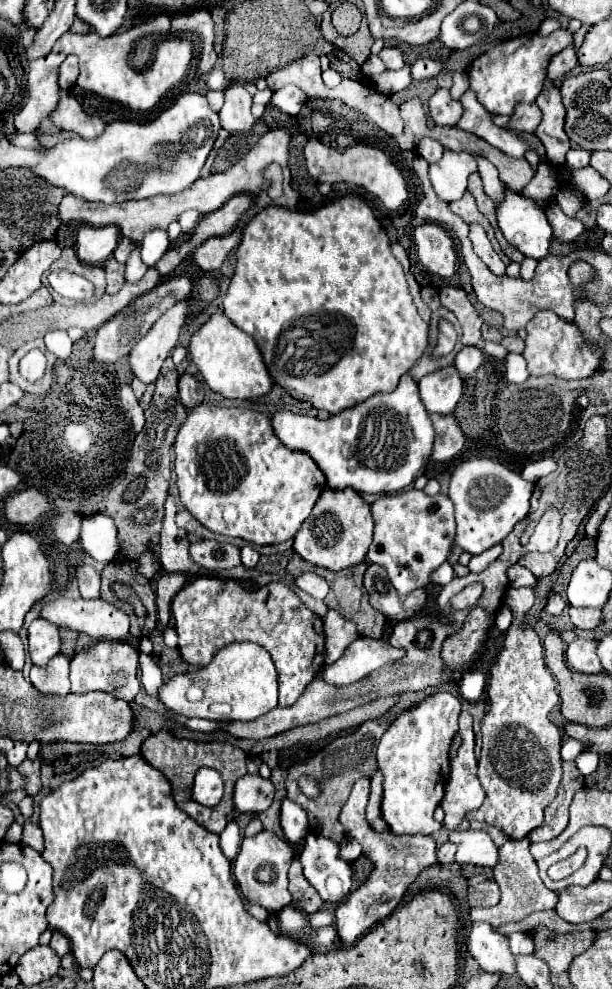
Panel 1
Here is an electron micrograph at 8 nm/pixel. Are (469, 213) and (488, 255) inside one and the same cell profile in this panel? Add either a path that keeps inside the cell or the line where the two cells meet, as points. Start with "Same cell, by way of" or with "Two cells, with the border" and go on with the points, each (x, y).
Two cells, with the border (469, 224), (477, 223), (484, 228), (484, 231), (486, 232), (488, 239), (491, 241), (492, 247), (498, 252), (500, 259), (507, 266)

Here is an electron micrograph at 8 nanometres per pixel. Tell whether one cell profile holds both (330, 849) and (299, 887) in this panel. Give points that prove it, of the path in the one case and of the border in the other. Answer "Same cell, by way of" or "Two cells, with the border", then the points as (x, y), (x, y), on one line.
Two cells, with the border (296, 857), (302, 864), (304, 877), (316, 889), (323, 902)

